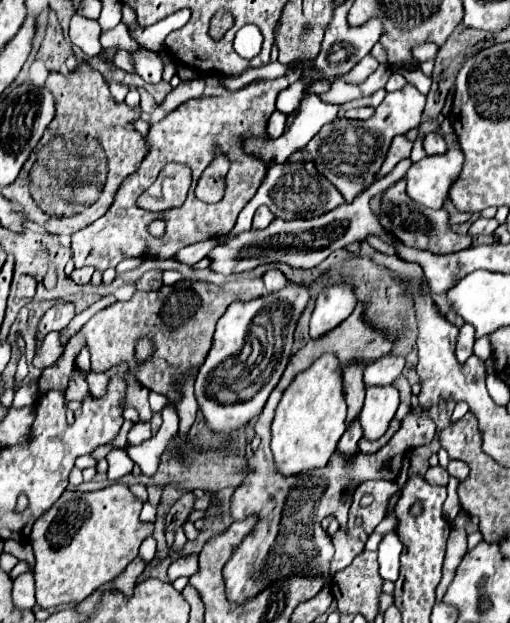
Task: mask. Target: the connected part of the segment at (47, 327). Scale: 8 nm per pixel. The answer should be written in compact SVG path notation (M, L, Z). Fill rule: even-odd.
M63 302L63 304L57 304L57 306L49 308L49 310L45 312L45 316L41 318L39 326L37 326L37 334L35 334L37 346L35 346L35 350L39 348L39 342L41 342L49 332L53 332L53 330L63 330L73 316L75 316L75 306L69 304L69 302Z

